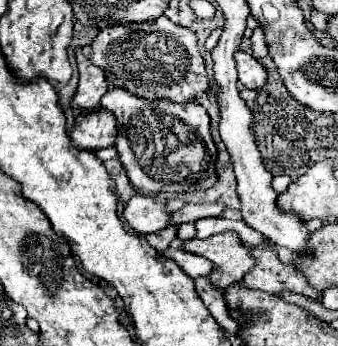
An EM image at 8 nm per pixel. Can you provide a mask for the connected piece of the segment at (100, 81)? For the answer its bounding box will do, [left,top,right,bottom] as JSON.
[72,49,106,111]

